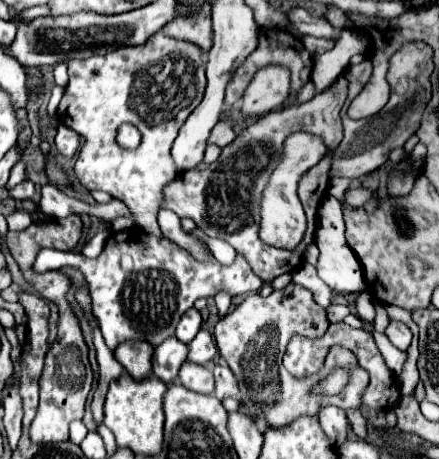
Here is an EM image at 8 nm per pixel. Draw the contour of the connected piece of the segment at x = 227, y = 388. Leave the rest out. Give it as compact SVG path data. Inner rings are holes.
M216 363L216 365L212 367L212 371L214 371L214 377L216 377L216 391L214 391L214 395L216 395L218 399L236 397L236 395L240 393L238 381L236 381L236 377L234 377L234 373L230 371L228 365Z

